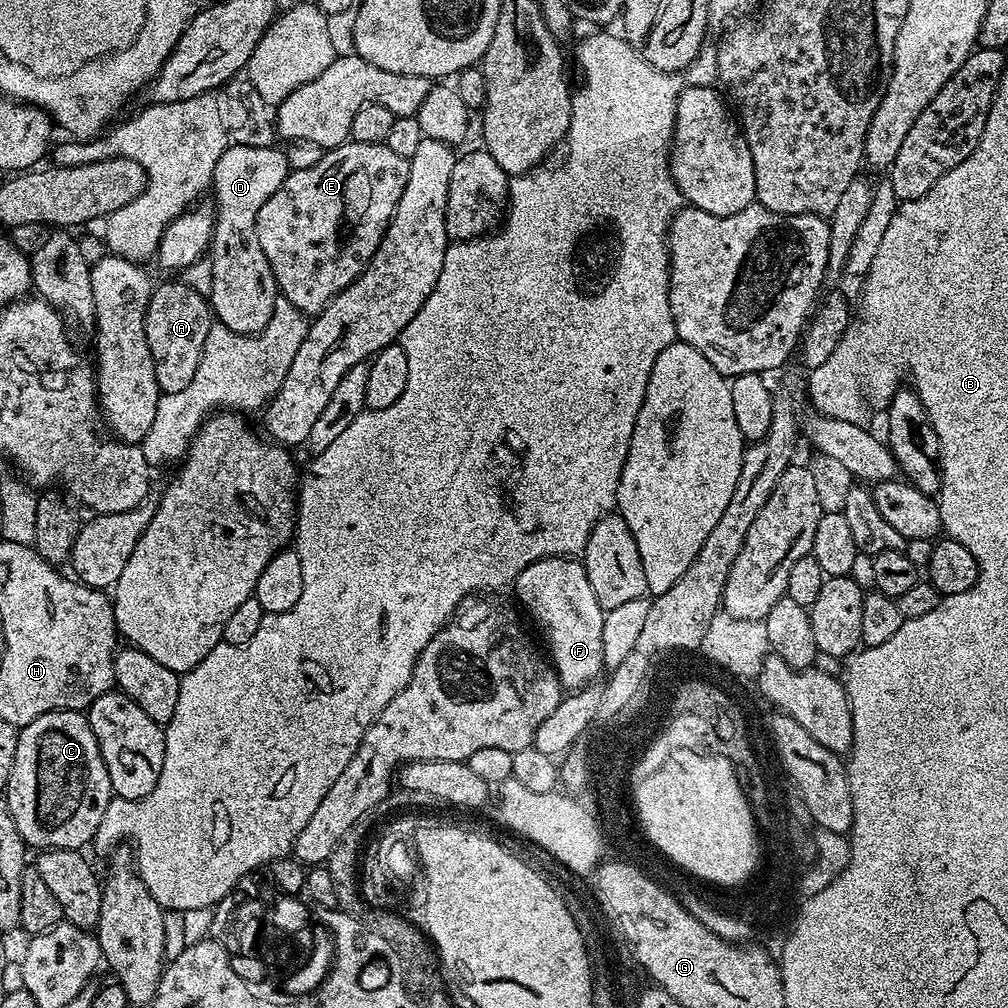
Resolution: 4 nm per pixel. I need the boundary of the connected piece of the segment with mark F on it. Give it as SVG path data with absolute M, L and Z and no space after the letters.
M547 556L538 562L530 562L522 574L514 582L516 596L520 599L519 607L532 615L534 623L540 627L544 640L548 643L547 655L556 669L560 687L564 690L579 690L587 687L597 679L599 672L605 671L603 660L602 630L606 609L594 598L594 590L590 586L590 578L586 578L586 570L579 559L570 556Z

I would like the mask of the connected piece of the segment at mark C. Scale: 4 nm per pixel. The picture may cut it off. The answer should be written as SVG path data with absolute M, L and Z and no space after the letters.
M83 711L47 712L19 729L6 799L10 814L14 818L14 826L18 826L18 834L23 838L25 845L32 847L33 844L36 850L80 850L85 847L83 844L91 845L95 841L98 826L102 826L102 814L106 814L106 806L110 806L113 798L110 774L98 750L94 730L90 730L88 717Z

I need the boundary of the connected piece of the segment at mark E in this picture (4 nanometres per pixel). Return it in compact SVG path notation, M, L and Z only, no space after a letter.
M345 142L336 148L327 149L321 156L324 157L313 168L300 168L297 172L296 169L289 171L286 182L282 182L282 186L278 186L278 190L274 190L274 194L270 194L270 198L266 198L266 206L262 206L262 210L258 210L258 222L256 223L258 242L262 246L262 254L266 254L270 266L274 270L279 295L290 301L296 307L297 313L308 318L315 317L316 313L323 310L339 292L346 290L346 286L353 284L364 273L364 267L370 262L370 258L378 250L378 246L386 234L388 224L398 206L398 198L402 198L402 190L406 190L406 178L408 177L409 160L401 158L399 154L394 154L394 150L390 150L387 144Z

